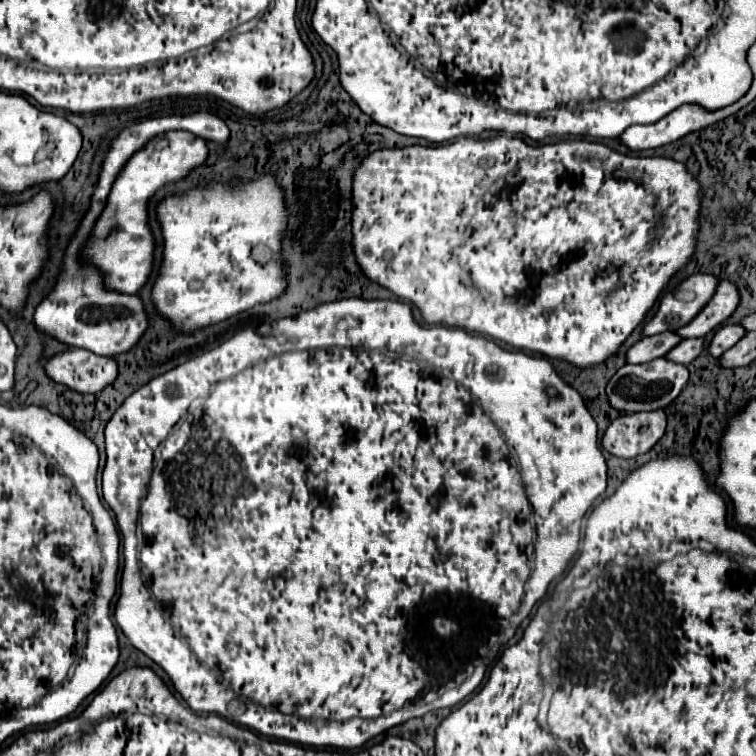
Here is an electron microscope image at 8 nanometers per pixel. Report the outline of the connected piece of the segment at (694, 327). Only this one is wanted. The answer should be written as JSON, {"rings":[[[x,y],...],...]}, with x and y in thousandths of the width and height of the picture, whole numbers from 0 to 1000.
{"rings":[[[954,370],[948,376],[946,389],[927,407],[927,413],[909,431],[893,437],[893,442],[898,442],[901,447],[930,447],[940,437],[946,437],[954,426],[959,426],[972,413],[975,402],[978,402],[978,386],[972,376],[967,376],[964,370]]]}

